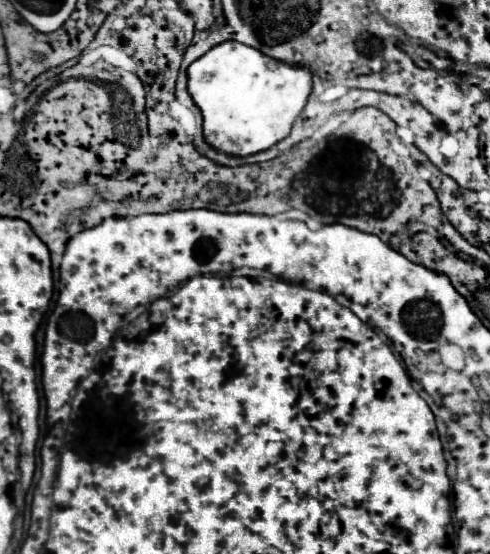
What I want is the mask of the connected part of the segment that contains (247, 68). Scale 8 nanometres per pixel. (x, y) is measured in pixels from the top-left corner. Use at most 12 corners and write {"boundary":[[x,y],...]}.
{"boundary":[[225,41],[187,67],[205,141],[247,157],[289,135],[311,71]]}

